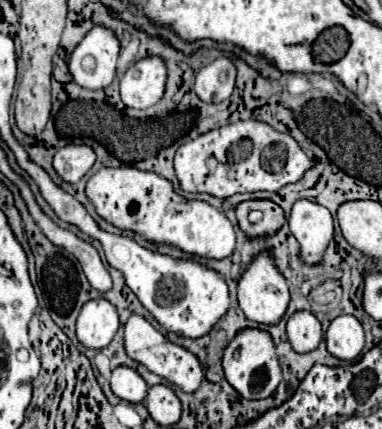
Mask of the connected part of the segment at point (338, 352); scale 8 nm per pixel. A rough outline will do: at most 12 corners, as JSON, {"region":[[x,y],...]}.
{"region":[[356,316],[334,318],[326,332],[328,352],[354,360],[364,348]]}

